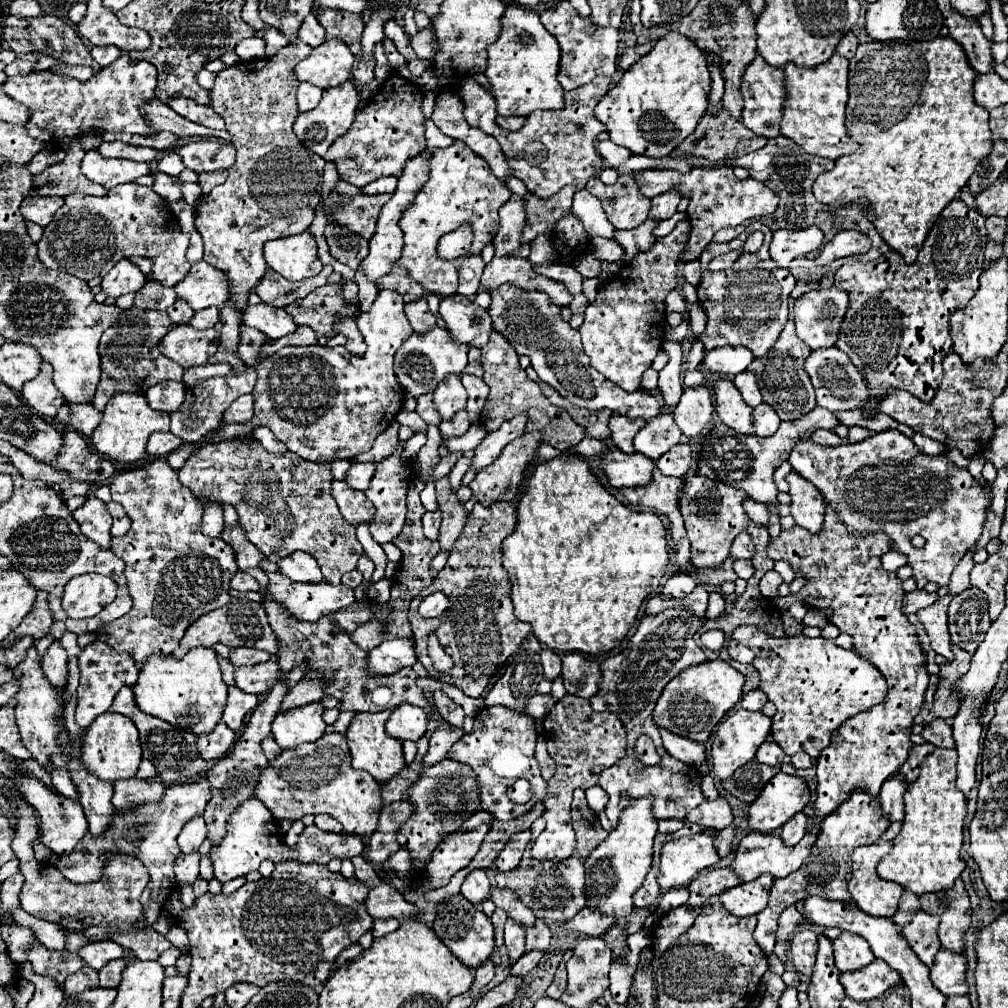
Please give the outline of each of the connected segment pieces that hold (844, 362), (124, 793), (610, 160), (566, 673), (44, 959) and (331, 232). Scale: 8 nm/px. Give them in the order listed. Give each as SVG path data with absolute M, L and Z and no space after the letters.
M837 347L817 349L805 361L805 369L811 377L811 383L817 393L817 405L829 411L847 411L857 409L869 401L869 385L865 375L851 363L851 359Z
M133 777L133 779L115 781L113 787L115 787L113 805L117 811L135 809L145 803L159 803L161 797L165 795L165 785L155 779L139 781L137 777Z
M601 141L599 145L597 145L597 149L599 149L599 155L603 155L605 157L605 161L607 161L607 165L609 167L619 167L621 163L625 163L629 157L631 157L631 151L627 149L627 147L621 147L621 145L615 145L613 141Z
M579 653L563 655L563 685L567 693L591 699L603 681L603 673L599 663L593 659L585 659Z
M35 943L31 947L31 953L29 953L29 959L27 959L33 967L33 971L37 975L43 975L43 977L51 977L55 981L63 981L65 977L69 977L71 973L79 971L81 967L85 967L85 961L79 957L79 955L59 955L55 951L49 951L45 949L41 943Z
M327 223L325 239L327 239L331 255L351 269L357 269L359 261L363 257L367 257L367 253L369 253L369 243L363 237L359 237L357 233L351 233L335 223Z

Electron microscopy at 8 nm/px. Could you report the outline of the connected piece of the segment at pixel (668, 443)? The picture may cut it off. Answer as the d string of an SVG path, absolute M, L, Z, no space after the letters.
M665 413L665 417L655 417L655 421L649 421L633 439L637 453L647 455L649 459L657 461L663 453L667 453L671 447L681 443L681 431L675 425L671 413Z

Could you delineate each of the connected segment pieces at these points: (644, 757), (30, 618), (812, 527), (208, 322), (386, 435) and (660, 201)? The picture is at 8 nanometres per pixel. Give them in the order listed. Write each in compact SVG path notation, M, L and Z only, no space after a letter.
M647 735L637 737L637 741L635 741L635 757L647 767L659 765L659 761L661 761L659 753L655 751L655 745L653 745L651 737L647 737Z
M39 591L33 609L31 609L31 611L27 613L27 617L21 621L19 629L15 629L15 633L11 633L11 637L5 637L3 647L9 647L9 645L17 643L17 641L19 641L21 637L25 637L25 635L31 635L33 639L45 637L45 635L49 635L51 623L53 623L53 617L51 617L51 611L49 611L49 607L47 607L47 595L45 595L43 591Z
M791 471L787 475L789 493L791 493L791 515L799 527L809 529L811 533L819 533L823 527L825 515L825 499L817 491L813 483L803 479L799 473Z
M207 307L203 311L195 311L193 319L191 319L191 325L195 329L209 329L213 327L215 323L219 321L219 309L217 307Z
M393 421L393 423L375 439L373 447L371 447L369 451L365 451L365 453L355 455L355 459L351 459L351 463L355 463L355 461L377 461L375 455L379 455L379 459L387 459L387 455L389 455L389 453L395 453L397 445L399 445L399 437L397 437L399 427L401 427L401 425L399 425L397 421Z
M669 189L667 193L663 195L657 195L655 199L651 199L651 211L649 211L649 217L655 217L655 219L669 219L675 211L677 211L677 205L681 201L681 195L677 189Z

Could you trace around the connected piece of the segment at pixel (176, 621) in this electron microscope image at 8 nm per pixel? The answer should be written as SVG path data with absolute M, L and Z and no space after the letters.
M159 458L141 469L123 471L115 475L115 479L111 481L113 501L123 505L127 517L131 519L129 533L111 539L111 551L125 561L125 579L129 595L133 599L133 607L125 617L119 617L111 625L103 625L99 631L109 633L107 643L117 653L129 653L139 669L143 667L143 661L147 661L151 655L171 655L193 621L225 605L231 599L229 581L237 571L233 547L219 537L203 535L201 531L203 503L191 493L191 489L181 485L177 472L169 468L171 467L166 459Z

